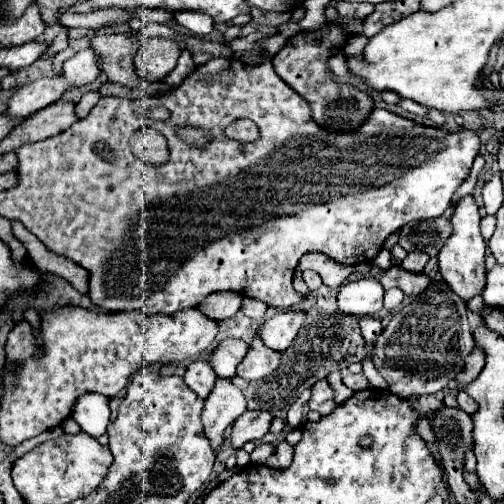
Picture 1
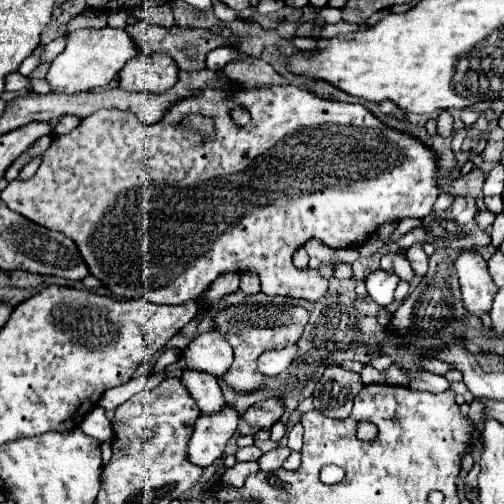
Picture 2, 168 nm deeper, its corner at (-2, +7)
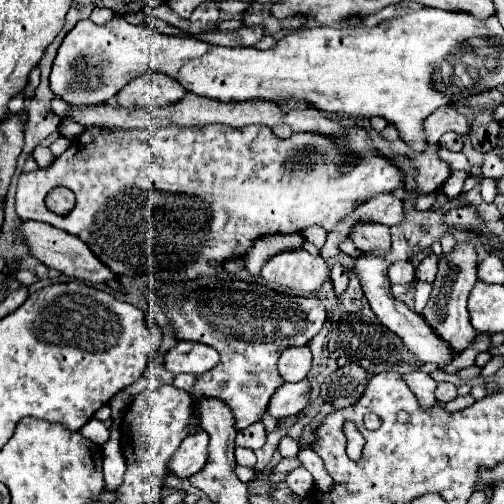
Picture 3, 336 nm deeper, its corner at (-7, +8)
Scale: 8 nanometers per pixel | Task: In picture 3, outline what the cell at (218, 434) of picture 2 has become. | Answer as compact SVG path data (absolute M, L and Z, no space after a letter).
M195 432L183 440L183 444L175 450L175 456L171 456L171 474L177 478L189 478L195 472L199 472L207 462L207 444L209 434L207 432Z

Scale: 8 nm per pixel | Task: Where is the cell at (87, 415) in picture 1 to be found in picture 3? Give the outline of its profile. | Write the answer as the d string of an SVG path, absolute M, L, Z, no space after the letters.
M111 426L111 438L103 446L103 478L105 478L105 490L115 492L117 486L123 482L125 474L125 460L119 446L119 426Z

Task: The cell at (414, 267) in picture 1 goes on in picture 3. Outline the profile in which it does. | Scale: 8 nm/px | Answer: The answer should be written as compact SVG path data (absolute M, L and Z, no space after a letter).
M429 254L417 268L417 280L421 282L433 282L437 274L437 256L435 254Z

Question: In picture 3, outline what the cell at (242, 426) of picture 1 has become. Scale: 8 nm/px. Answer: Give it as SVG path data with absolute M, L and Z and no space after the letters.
M301 380L301 382L285 382L277 392L273 394L269 402L269 414L275 418L285 418L301 412L309 404L311 396L311 382Z

